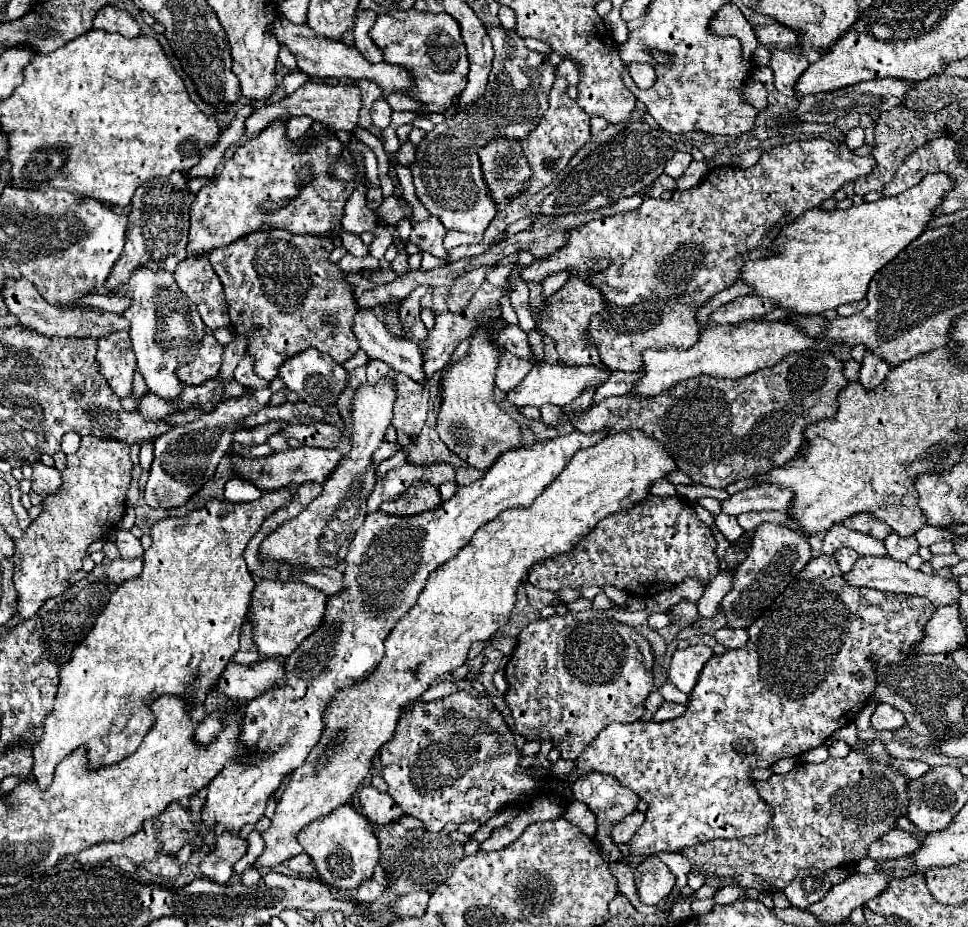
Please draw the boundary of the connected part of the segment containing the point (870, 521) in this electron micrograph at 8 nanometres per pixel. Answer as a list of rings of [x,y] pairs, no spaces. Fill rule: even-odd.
[[[860,512],[856,516],[850,516],[842,524],[846,528],[850,528],[850,530],[856,530],[856,532],[862,532],[862,534],[870,534],[870,536],[874,536],[878,540],[884,540],[892,532],[892,528],[886,522],[878,520],[870,512]]]

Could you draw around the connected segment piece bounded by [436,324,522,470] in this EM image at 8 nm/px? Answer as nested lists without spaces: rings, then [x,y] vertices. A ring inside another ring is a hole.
[[[482,324],[470,336],[470,350],[464,358],[448,366],[440,378],[442,402],[440,412],[436,418],[436,432],[440,440],[466,464],[488,470],[502,452],[518,448],[522,440],[520,426],[516,420],[498,408],[494,402],[494,376],[500,362],[500,354],[504,352],[502,346],[490,334],[490,326]]]

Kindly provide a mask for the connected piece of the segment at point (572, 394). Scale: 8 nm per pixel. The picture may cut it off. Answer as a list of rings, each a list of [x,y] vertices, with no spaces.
[[[534,364],[530,374],[518,384],[518,388],[510,390],[508,400],[512,406],[536,406],[542,408],[544,404],[554,404],[554,406],[566,406],[572,400],[576,400],[584,390],[598,388],[602,386],[608,378],[612,376],[612,370],[608,366],[566,366],[566,364]]]

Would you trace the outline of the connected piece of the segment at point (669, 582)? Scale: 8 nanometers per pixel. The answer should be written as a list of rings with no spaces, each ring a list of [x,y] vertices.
[[[650,496],[646,504],[638,504],[634,512],[618,512],[618,516],[608,516],[590,532],[590,536],[582,538],[570,552],[556,554],[548,560],[536,562],[526,580],[540,588],[558,594],[564,588],[580,590],[584,586],[616,586],[630,596],[648,598],[662,590],[672,590],[684,582],[684,578],[700,578],[702,584],[708,584],[718,574],[718,558],[716,558],[716,540],[712,530],[696,516],[696,510],[684,498],[658,498]]]

